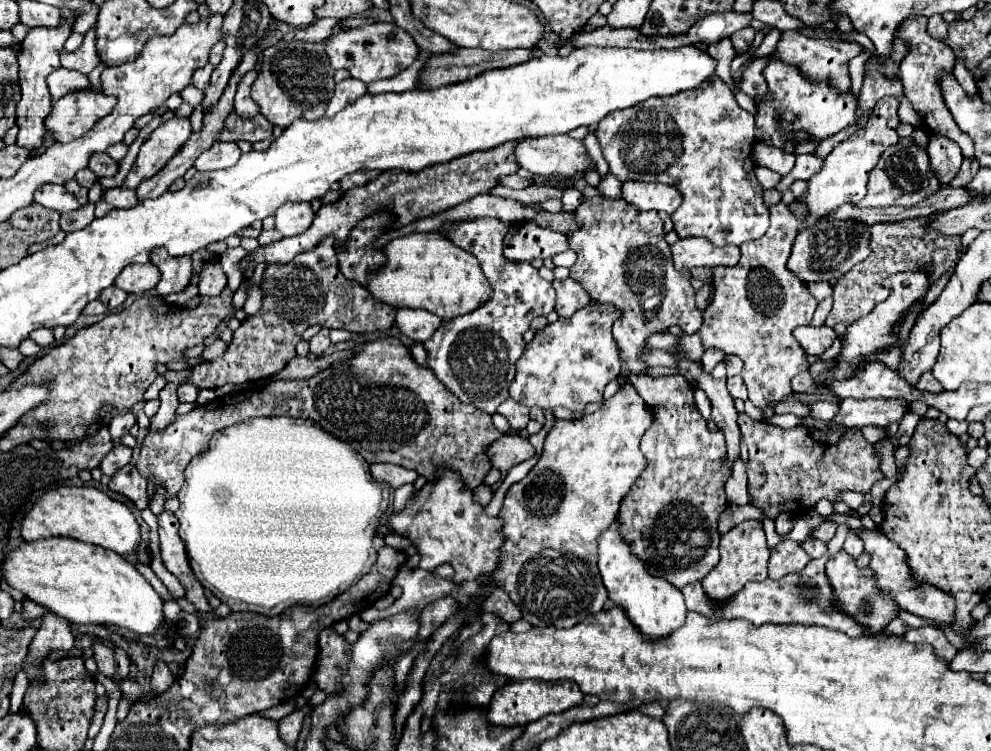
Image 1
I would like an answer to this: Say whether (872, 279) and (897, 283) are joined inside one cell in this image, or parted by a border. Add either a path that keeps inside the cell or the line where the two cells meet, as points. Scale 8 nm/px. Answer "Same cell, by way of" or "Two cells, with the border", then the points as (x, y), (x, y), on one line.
Two cells, with the border (862, 318), (873, 312), (873, 309), (880, 302), (888, 298), (889, 290), (883, 283), (892, 274), (909, 272), (910, 270), (925, 270), (929, 285)

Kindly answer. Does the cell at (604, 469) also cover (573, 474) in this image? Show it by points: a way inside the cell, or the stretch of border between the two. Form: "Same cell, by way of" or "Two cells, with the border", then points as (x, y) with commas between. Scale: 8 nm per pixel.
Same cell, by way of (591, 465)

